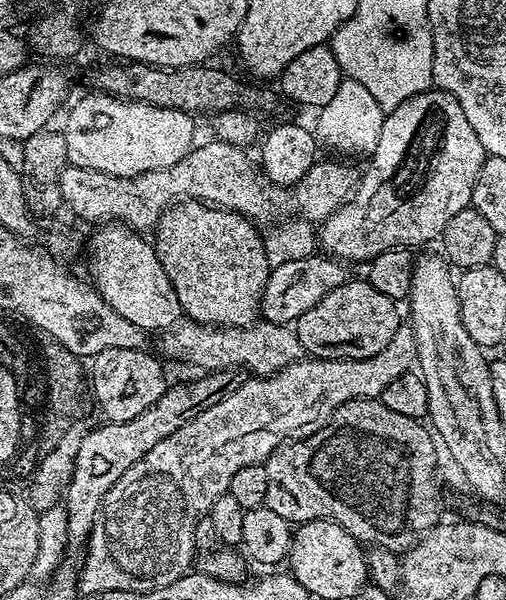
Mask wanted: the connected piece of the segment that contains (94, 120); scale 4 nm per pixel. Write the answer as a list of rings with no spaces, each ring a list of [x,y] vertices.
[[[95,91],[88,95],[89,97],[82,98],[73,107],[72,114],[68,117],[68,129],[63,130],[69,165],[77,165],[90,171],[102,171],[115,177],[140,177],[150,171],[174,167],[182,159],[186,159],[197,144],[196,125],[192,122],[195,120],[191,113],[150,106],[144,102],[127,101]]]

